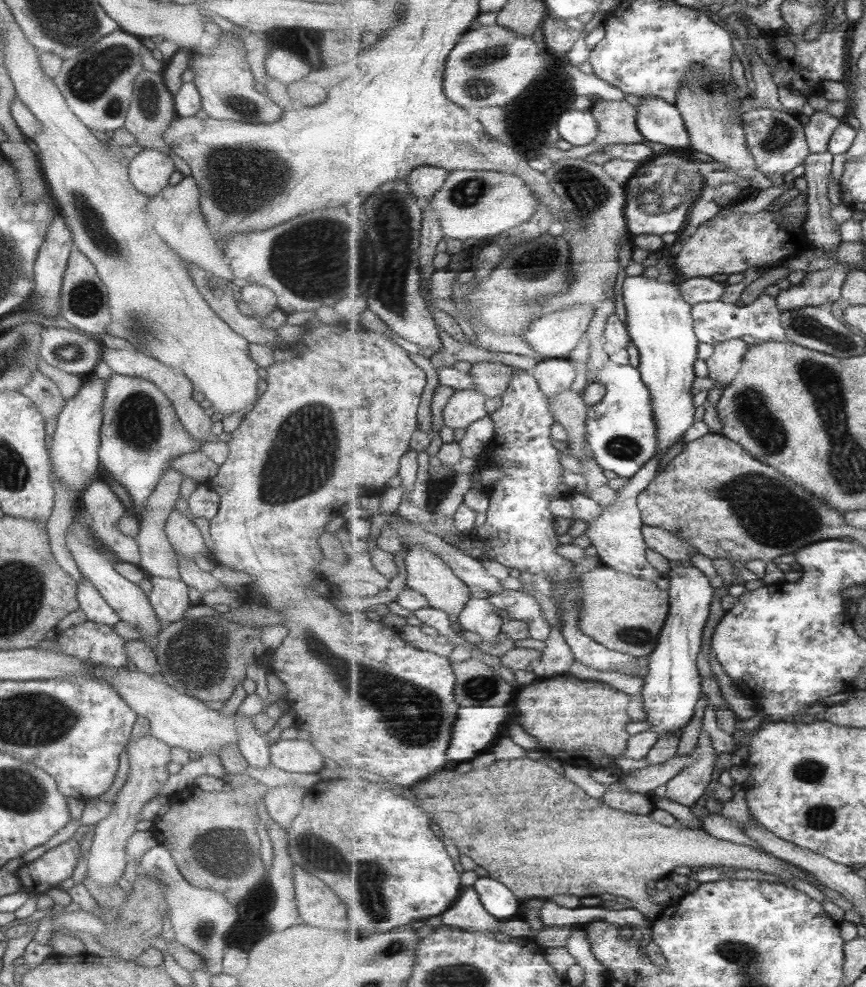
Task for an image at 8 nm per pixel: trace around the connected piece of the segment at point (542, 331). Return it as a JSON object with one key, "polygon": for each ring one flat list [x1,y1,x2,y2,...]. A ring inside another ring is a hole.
{"polygon":[[579,304,569,310,564,310,564,312,543,315,542,317,537,317,529,325,528,331,525,331,521,337,528,341,530,347,538,356,541,356,543,361,548,359,568,359,568,356,579,344,583,333,588,330,590,320,594,314,595,310,592,306]]}

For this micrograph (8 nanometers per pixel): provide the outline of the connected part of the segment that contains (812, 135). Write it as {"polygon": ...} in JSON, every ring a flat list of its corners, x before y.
{"polygon":[[815,111,806,124,806,136,811,154,823,154,829,151,829,144,837,127,844,120,831,116,829,112]]}

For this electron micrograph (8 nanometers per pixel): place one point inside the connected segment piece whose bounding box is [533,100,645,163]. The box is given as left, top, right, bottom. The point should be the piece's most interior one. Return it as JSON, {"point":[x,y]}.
{"point":[618,120]}

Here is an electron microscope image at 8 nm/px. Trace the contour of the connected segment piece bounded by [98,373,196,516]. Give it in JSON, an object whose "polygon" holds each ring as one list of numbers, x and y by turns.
{"polygon":[[112,373,108,380,106,381,104,397,102,402,102,425,100,428,100,445,98,448,98,461,100,462,100,468,105,468,107,474,111,478,115,479,123,488,128,492,131,497,132,502,134,503,135,515,138,516,144,507,145,497,148,497,156,487,157,481,160,479,162,472,168,467,167,461,173,459,183,453,193,452,194,450,194,440,184,431,184,428,181,426,179,419,176,417,176,412,174,411,170,400,161,392,160,388,157,388,157,385,154,385,149,380,127,376,122,374]]}

